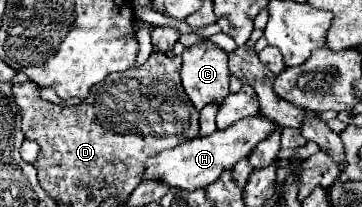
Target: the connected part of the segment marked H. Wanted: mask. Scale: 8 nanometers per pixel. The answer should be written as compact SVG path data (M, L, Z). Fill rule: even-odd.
M252 115L236 121L236 125L230 125L228 129L220 131L216 129L212 135L206 137L196 137L190 141L184 141L176 145L174 149L168 149L152 159L148 159L144 179L164 179L170 187L180 187L194 191L198 187L208 187L214 183L226 169L232 169L238 161L246 159L260 141L268 139L276 129L280 129L278 123L270 121L264 115Z

